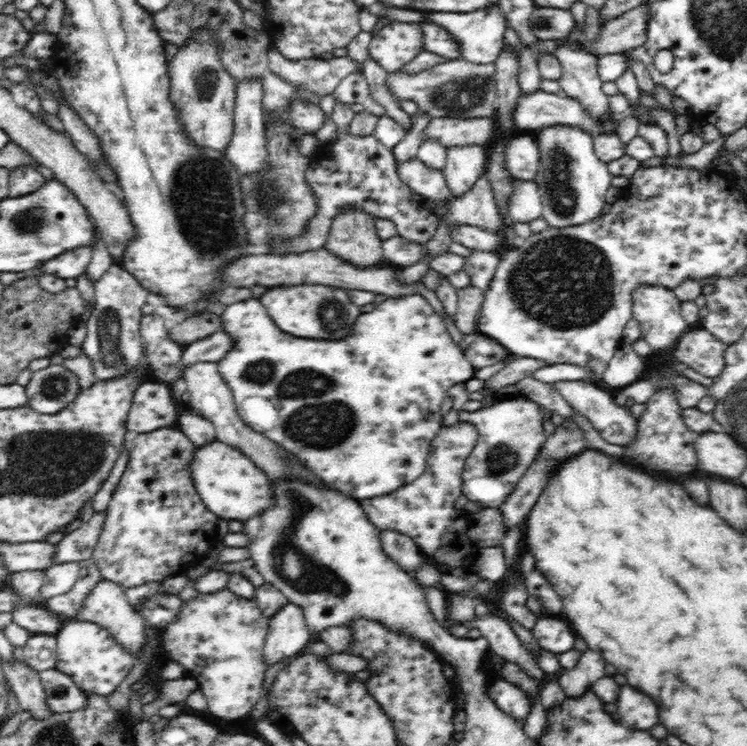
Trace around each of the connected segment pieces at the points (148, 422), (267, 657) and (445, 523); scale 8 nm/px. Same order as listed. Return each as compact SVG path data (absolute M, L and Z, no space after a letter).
M147 379L135 393L126 416L129 434L152 432L176 425L178 410L170 386Z
M286 602L268 620L268 634L263 648L263 662L266 665L276 664L296 654L314 639L302 609L291 602Z
M459 420L451 426L443 425L430 446L424 474L390 494L360 502L376 528L409 536L417 544L419 553L428 556L441 571L452 571L460 565L467 567L479 550L468 537L469 522L465 512L454 505L462 496L464 463L476 447L476 440L478 431L473 424Z

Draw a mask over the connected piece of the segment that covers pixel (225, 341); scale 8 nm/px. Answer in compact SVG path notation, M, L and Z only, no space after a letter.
M216 332L214 335L198 340L183 350L181 359L182 368L192 366L196 362L220 362L232 351L235 341L224 332Z

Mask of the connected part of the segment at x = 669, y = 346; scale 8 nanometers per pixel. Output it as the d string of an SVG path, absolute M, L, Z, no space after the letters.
M642 285L633 292L633 316L640 325L641 338L650 345L657 355L668 354L674 350L678 340L688 332L689 324L681 314L681 303L674 291L666 287Z

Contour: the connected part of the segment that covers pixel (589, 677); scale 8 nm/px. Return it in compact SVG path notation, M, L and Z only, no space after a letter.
M588 650L580 654L578 662L571 668L558 674L557 681L570 698L584 696L584 692L599 678L606 677L604 673L606 662L600 654Z

